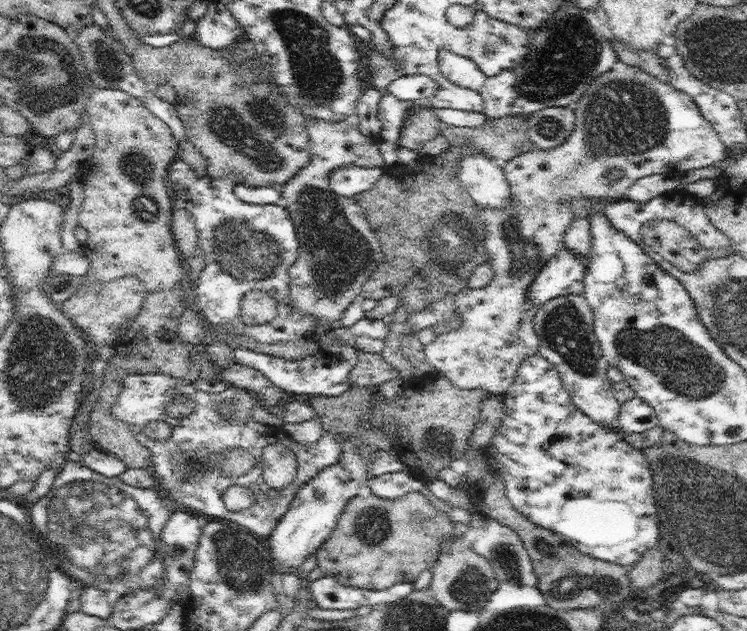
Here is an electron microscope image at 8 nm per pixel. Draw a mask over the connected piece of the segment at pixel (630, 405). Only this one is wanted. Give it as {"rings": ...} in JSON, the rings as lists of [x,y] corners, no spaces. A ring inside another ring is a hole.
{"rings":[[[636,396],[621,404],[617,423],[623,434],[642,433],[660,425],[653,408]]]}

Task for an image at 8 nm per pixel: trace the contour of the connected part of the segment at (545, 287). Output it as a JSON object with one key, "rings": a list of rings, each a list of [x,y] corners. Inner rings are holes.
{"rings":[[[566,246],[559,248],[538,273],[528,289],[528,302],[540,308],[552,298],[583,295],[584,275],[587,262],[584,257],[569,251]]]}

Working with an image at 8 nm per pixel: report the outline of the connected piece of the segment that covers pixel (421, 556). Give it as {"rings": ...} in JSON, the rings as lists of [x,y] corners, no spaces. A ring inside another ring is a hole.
{"rings":[[[419,491],[397,499],[380,498],[374,494],[367,498],[354,495],[346,503],[328,540],[315,552],[317,565],[323,576],[332,576],[338,582],[361,589],[382,590],[398,582],[413,583],[421,572],[437,565],[441,544],[453,534],[454,524],[446,512],[433,506]]]}

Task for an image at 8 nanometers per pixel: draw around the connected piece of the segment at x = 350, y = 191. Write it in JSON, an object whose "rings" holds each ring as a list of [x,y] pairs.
{"rings":[[[364,167],[338,168],[330,176],[330,189],[340,197],[356,197],[377,186],[380,176],[384,174],[382,167],[368,169]]]}

